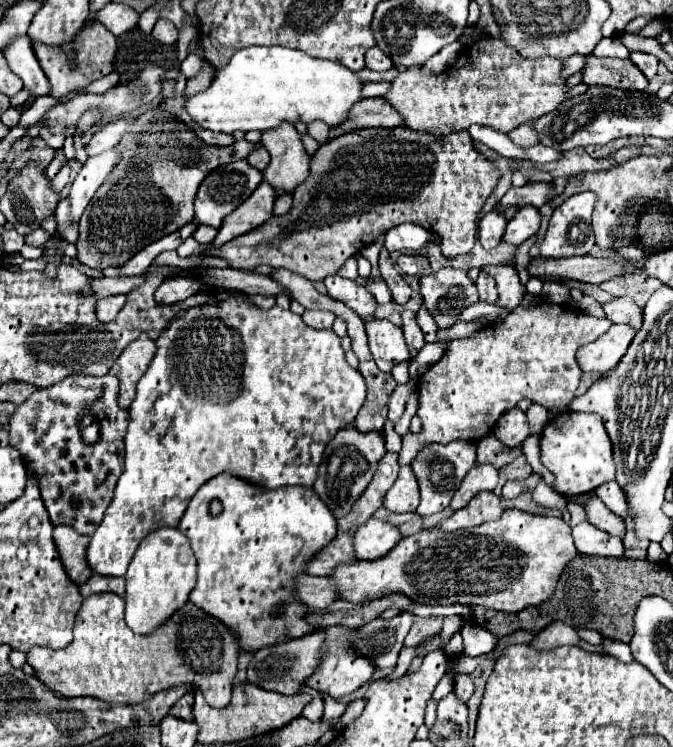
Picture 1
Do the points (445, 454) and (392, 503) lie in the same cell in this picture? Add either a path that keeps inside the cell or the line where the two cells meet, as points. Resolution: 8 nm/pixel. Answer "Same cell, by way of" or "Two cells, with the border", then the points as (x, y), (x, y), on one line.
Two cells, with the border (411, 466), (413, 468), (413, 471), (415, 472), (415, 475), (417, 476), (417, 479), (419, 480), (420, 485), (420, 505), (418, 506), (416, 514)

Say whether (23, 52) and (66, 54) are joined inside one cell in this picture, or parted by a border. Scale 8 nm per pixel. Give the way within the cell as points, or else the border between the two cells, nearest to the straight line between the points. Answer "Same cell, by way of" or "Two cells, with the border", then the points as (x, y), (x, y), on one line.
Two cells, with the border (33, 42), (33, 47), (37, 59), (39, 60), (42, 70), (45, 72), (45, 75), (49, 80), (49, 85), (51, 88), (50, 95)

